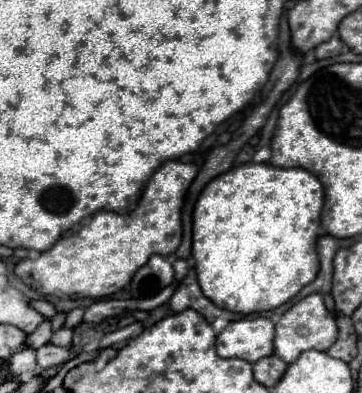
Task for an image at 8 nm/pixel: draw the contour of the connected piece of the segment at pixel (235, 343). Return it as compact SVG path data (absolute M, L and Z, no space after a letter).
M267 317L231 321L217 335L217 355L225 359L239 357L255 363L275 351L273 337L275 325Z

